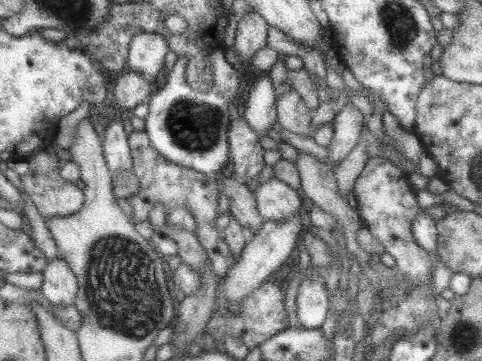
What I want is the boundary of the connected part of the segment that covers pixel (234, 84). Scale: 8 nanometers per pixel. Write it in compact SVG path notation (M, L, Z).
M215 47L207 53L213 71L212 87L208 91L196 91L185 80L184 68L187 59L178 57L162 89L154 92L146 102L149 105L145 120L145 132L150 145L169 162L190 168L206 176L217 178L229 169L227 131L230 121L228 102L240 89L240 73L232 68L222 54L225 48Z

